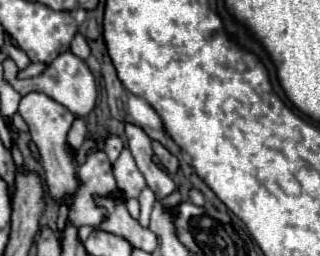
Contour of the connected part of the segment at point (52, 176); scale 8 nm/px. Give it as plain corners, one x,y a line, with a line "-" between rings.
28,93
26,97
22,97
18,113
28,123
32,141
38,147
40,163
42,163
44,173
46,173
48,197
52,201
56,201
58,205
62,205
62,203
72,205
74,203
74,197
76,197
76,191
80,187
80,181
78,181
78,173
76,173
78,163
72,159
72,153
68,151
66,135
68,135
68,129
70,129
70,125
72,125
72,121
76,117
72,113
68,113
68,109
64,109
60,103
52,101
50,97
42,95
42,93

